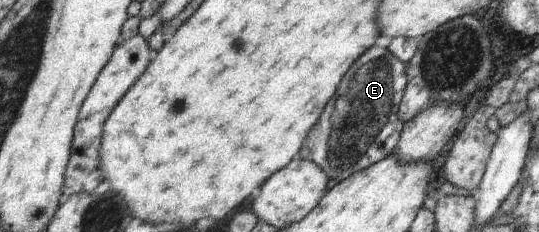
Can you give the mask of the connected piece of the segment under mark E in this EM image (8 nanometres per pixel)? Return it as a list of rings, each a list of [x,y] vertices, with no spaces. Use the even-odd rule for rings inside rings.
[[[382,43],[370,47],[342,77],[336,93],[308,132],[303,145],[309,151],[309,159],[321,167],[329,179],[340,182],[388,157],[395,151],[403,130],[398,110],[406,84],[407,64]]]

